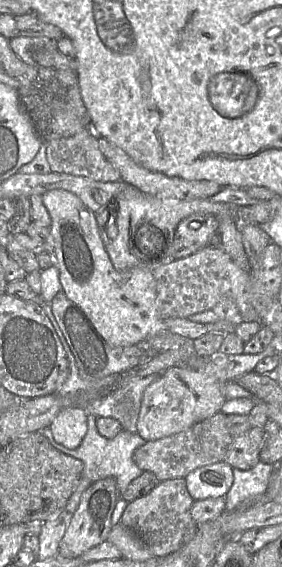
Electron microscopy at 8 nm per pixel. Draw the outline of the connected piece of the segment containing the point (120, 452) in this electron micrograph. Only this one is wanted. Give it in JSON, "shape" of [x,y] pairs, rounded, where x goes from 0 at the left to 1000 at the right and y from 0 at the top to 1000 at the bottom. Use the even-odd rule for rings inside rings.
{"shape":[[[312,732],[312,758],[287,785],[270,792],[241,792],[195,778],[177,757],[152,758],[152,767],[202,794],[266,806],[298,817],[291,845],[316,845],[323,850],[344,850],[369,843],[404,843],[415,852],[415,862],[426,873],[397,905],[394,922],[415,926],[426,922],[433,907],[450,892],[450,885],[429,878],[429,871],[447,864],[454,855],[496,840],[507,831],[482,820],[472,811],[472,801],[518,778],[489,765],[436,758],[408,772],[379,774],[351,765],[340,751],[344,735]]]}

